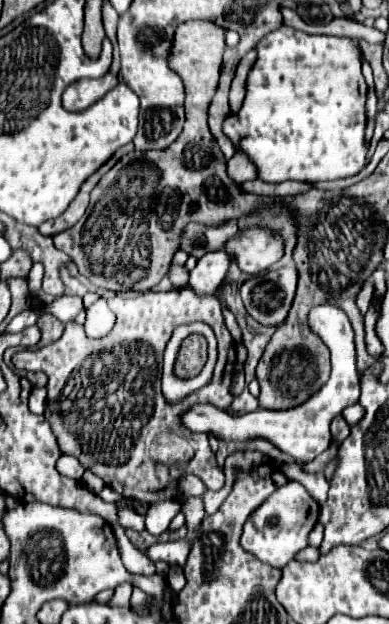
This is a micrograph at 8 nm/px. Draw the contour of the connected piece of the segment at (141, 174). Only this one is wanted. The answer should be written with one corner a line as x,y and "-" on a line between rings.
189,20
177,26
173,46
169,52
169,68
173,68
181,80
185,82
185,126
179,134
179,138
165,150
157,152
145,152
139,160
135,162
123,162
123,158
99,180
95,190
91,192
91,202
83,218
53,236
53,242
59,250
63,250
69,258
79,258
83,266
79,268
91,268
93,260
113,260
113,272
129,272
133,274
131,280
131,290
149,290
159,284
159,280
167,274
171,266
171,258
179,248
179,234
183,232
185,224
189,222
199,222
199,224
221,224
227,218
241,218
249,214
259,202
265,202
269,198
259,198
259,196
249,196
241,194
237,184
227,178
225,172
225,160
215,144
209,126
207,126
207,108
209,102
215,94
217,82
219,82
219,68
221,68
221,58
225,50
225,40
223,40
225,30
219,28
213,22
205,20

